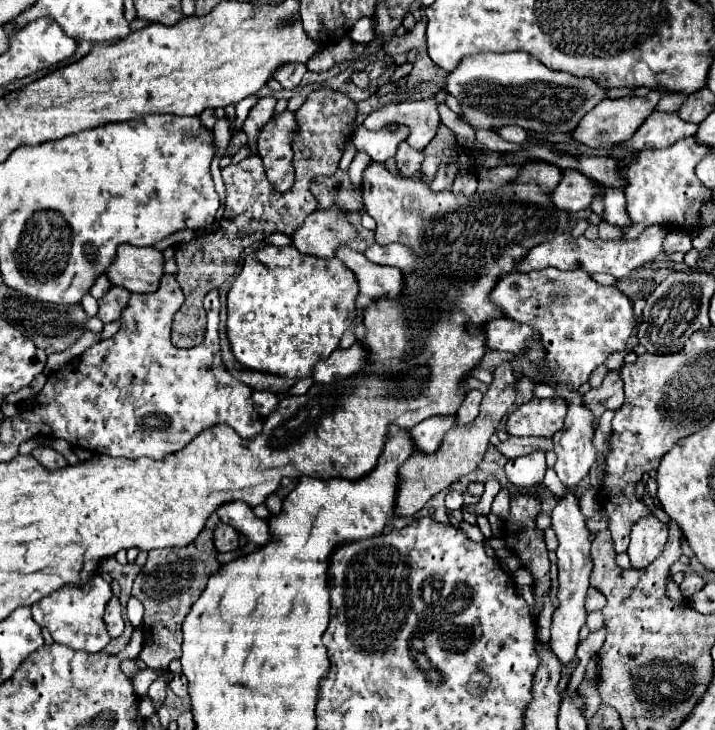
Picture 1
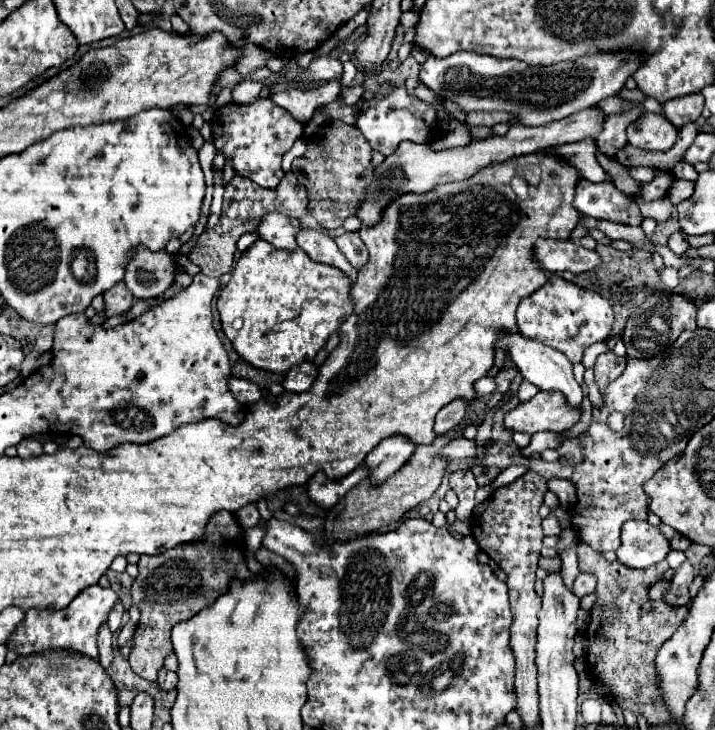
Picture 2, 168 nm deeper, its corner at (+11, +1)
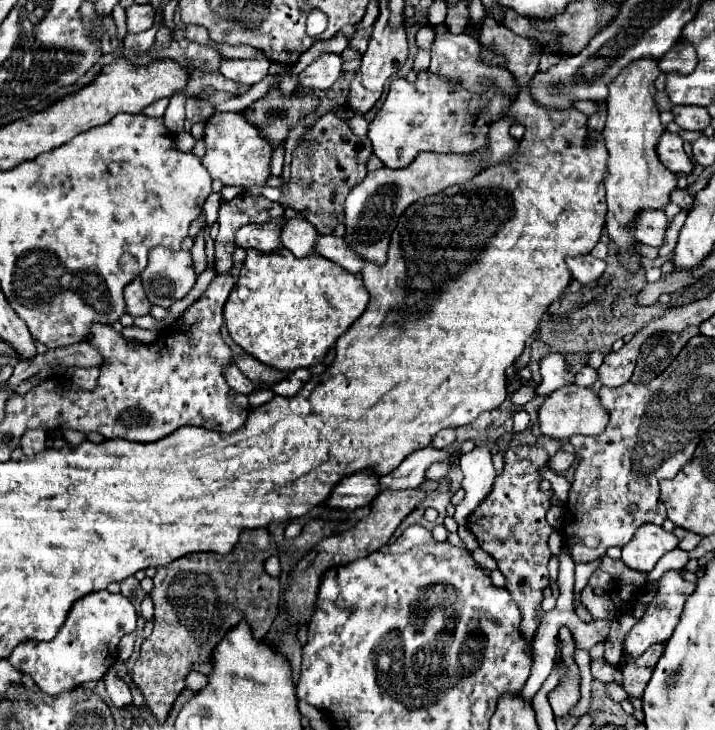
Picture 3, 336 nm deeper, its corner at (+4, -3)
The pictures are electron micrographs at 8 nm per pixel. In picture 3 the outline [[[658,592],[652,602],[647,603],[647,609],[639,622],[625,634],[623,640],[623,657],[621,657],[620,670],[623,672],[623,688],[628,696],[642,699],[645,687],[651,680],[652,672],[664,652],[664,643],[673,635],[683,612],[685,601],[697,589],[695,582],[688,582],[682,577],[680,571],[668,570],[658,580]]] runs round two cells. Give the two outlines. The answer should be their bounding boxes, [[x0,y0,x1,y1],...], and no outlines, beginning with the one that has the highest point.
[[623,570,697,659],[620,643,664,699]]

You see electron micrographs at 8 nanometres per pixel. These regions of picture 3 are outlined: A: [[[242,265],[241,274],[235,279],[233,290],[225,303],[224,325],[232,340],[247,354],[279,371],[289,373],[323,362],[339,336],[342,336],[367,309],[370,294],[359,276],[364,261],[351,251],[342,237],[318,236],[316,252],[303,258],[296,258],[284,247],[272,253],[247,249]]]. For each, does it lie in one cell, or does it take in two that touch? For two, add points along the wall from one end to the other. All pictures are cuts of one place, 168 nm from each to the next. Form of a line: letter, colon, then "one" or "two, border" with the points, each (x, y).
A: two, border (316, 252), (337, 263), (358, 276)

